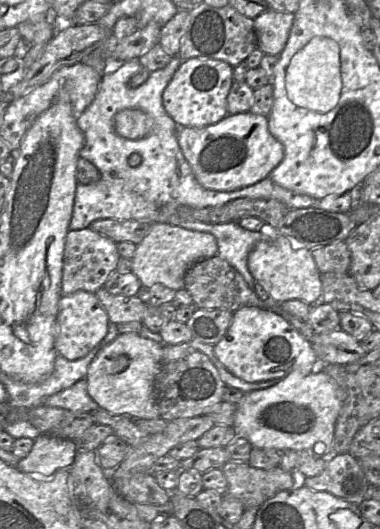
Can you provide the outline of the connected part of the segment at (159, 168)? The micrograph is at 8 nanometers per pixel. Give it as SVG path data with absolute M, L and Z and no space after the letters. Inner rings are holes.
M173 56L165 67L152 71L148 79L137 87L130 86L130 79L142 68L138 58L118 62L104 73L94 99L77 116L77 125L85 139L80 157L97 167L100 179L94 183L77 184L69 228L80 230L90 227L94 220L114 218L146 220L151 223L169 222L189 230L208 232L217 241L217 255L233 266L252 288L255 280L248 269L248 255L259 241L280 235L276 228L265 225L260 231L251 231L232 220L225 223L185 221L176 215L179 204L194 208L212 208L237 198L275 199L283 202L289 209L315 206L332 212L347 213L359 203L361 186L341 195L328 195L321 199L283 188L270 177L234 191L216 191L203 187L184 157L177 138L178 125L166 112L162 101L164 89L181 62L179 56ZM126 108L140 109L151 116L154 120L152 132L140 139L128 139L118 135L113 118L118 111Z

